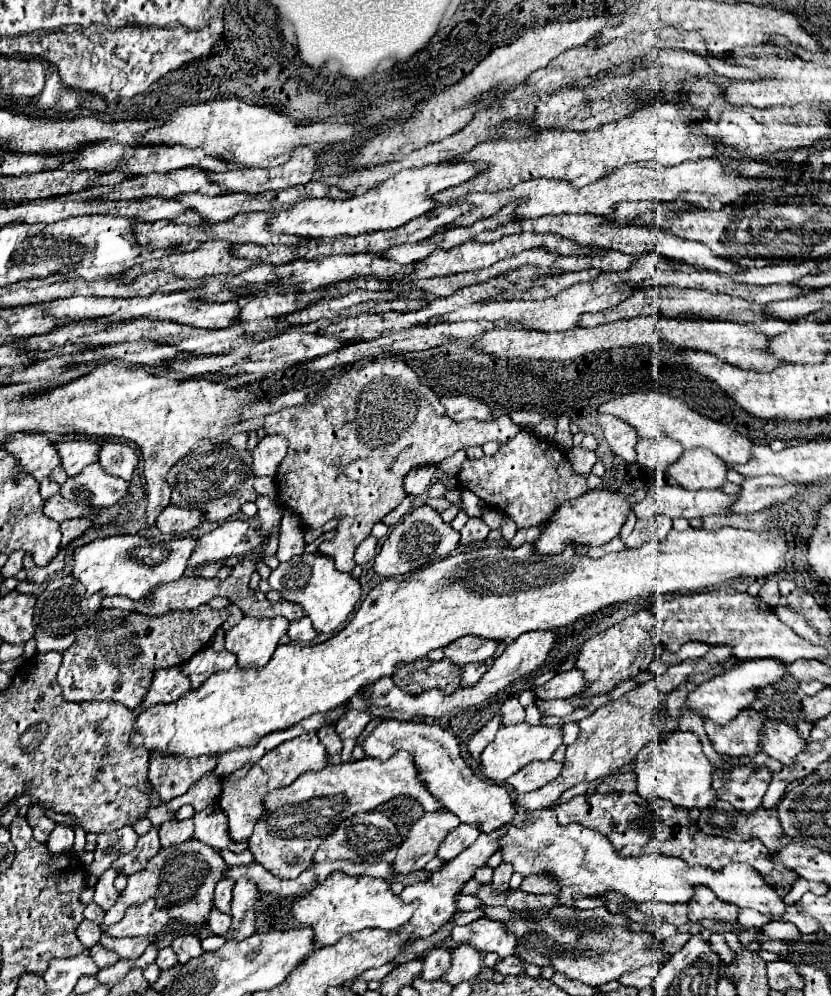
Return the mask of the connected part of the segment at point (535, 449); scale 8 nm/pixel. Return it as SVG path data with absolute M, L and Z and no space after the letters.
M526 428L518 432L510 444L502 444L494 456L466 460L458 482L492 508L510 516L518 528L546 524L562 502L574 500L588 490L586 476L576 476L566 454L562 454L554 442L546 446L544 440L538 440L534 434L530 436Z

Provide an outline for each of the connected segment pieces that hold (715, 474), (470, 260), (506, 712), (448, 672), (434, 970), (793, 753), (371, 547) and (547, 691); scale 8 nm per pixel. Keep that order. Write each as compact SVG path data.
M704 448L686 450L680 460L668 468L668 474L690 490L718 490L726 484L726 472L726 464Z
M520 232L520 234L512 234L512 236L504 236L496 242L490 242L490 244L478 244L478 242L466 242L466 244L460 244L456 248L450 248L450 250L436 250L428 256L428 266L432 266L432 276L444 276L444 274L456 274L456 272L466 272L466 270L480 270L480 268L486 268L498 260L504 260L504 258L510 258L522 250L528 250L528 248L534 248L534 246L544 246L548 250L554 250L554 252L560 252L560 254L590 254L590 252L598 252L598 250L590 250L590 248L580 248L580 246L574 246L572 242L560 238L560 236L552 236L552 234L530 234L530 232Z
M512 696L502 704L502 722L504 724L518 724L520 720L524 720L524 708L520 706L518 698Z
M422 658L410 664L400 664L392 680L404 692L414 692L414 696L430 688L450 694L460 686L460 666L448 660L430 662L428 658Z
M434 948L424 956L424 970L422 970L422 978L424 980L440 980L442 974L450 968L450 960L452 960L452 952L448 948Z
M770 720L770 724L766 724L764 736L764 754L780 760L784 766L792 766L794 758L808 746L796 726L784 722L776 724L776 720Z
M368 536L368 538L358 546L358 550L356 550L356 556L354 556L356 564L366 564L366 562L370 562L370 560L376 556L376 546L378 546L378 540L376 540L374 536Z
M572 668L568 672L558 672L552 680L548 680L540 688L536 688L536 696L542 700L568 698L572 694L582 692L582 688L586 688L584 672L580 668Z

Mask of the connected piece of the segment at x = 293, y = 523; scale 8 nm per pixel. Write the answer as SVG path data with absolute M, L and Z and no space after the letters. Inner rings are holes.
M284 512L276 558L280 562L288 562L292 556L302 554L302 550L304 550L304 530L302 530L300 522L292 518L290 512Z

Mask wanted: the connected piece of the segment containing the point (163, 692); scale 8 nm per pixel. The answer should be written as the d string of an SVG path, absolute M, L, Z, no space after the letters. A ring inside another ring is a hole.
M180 666L164 668L154 674L150 692L144 698L142 708L150 708L152 704L168 704L190 692L190 680L182 674Z

